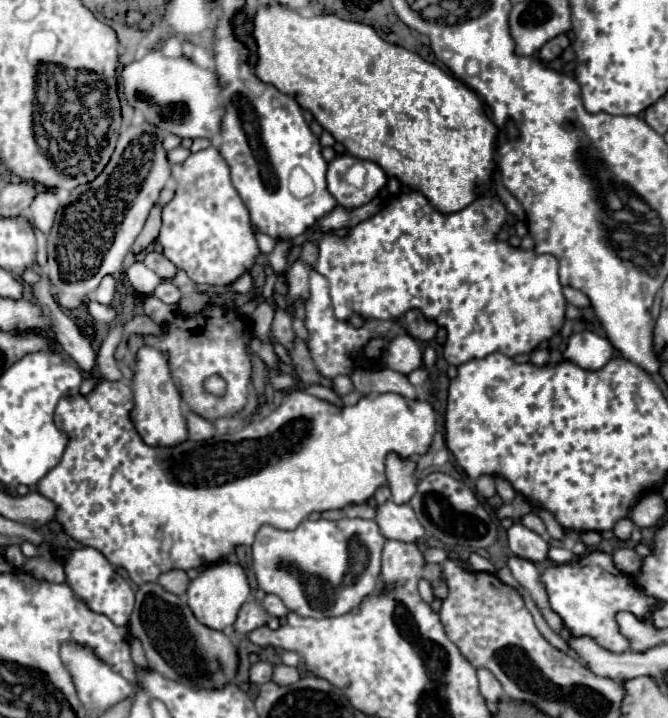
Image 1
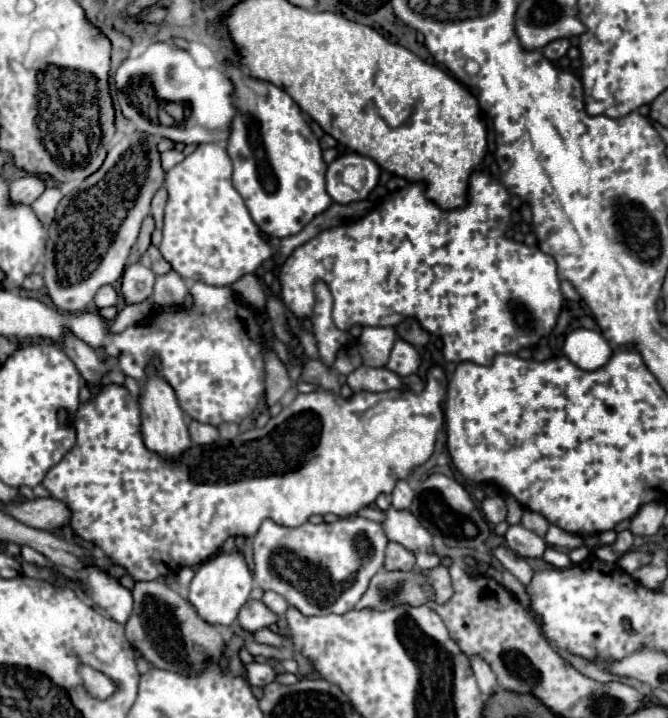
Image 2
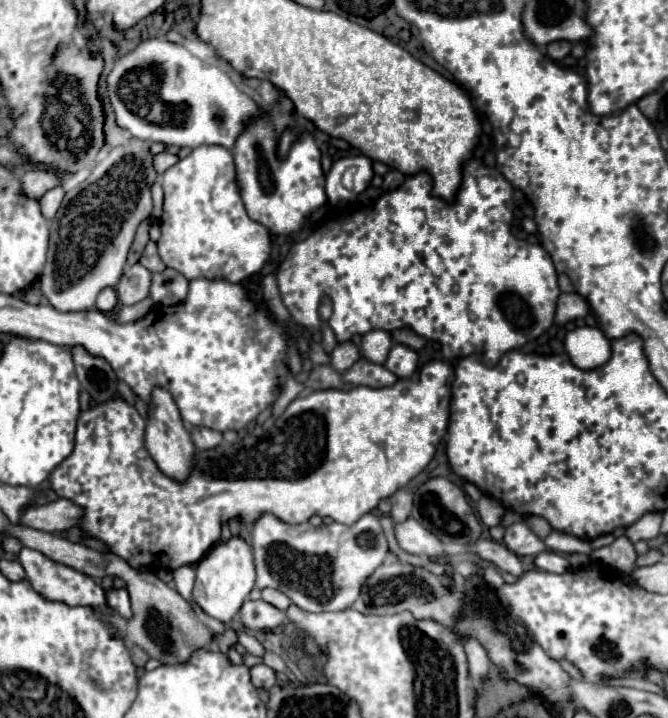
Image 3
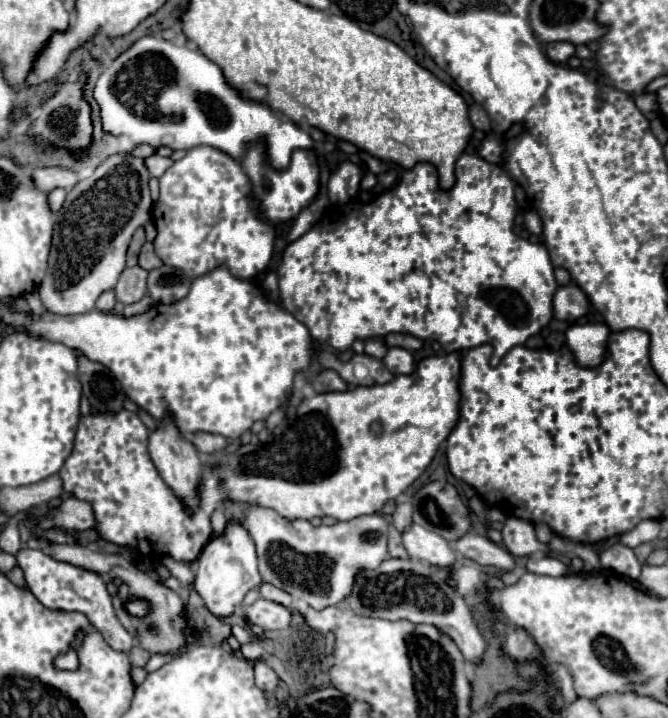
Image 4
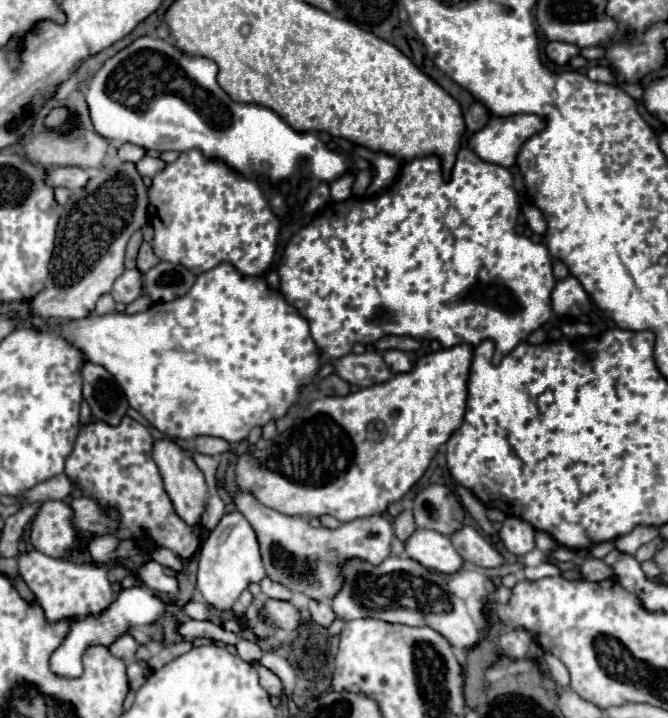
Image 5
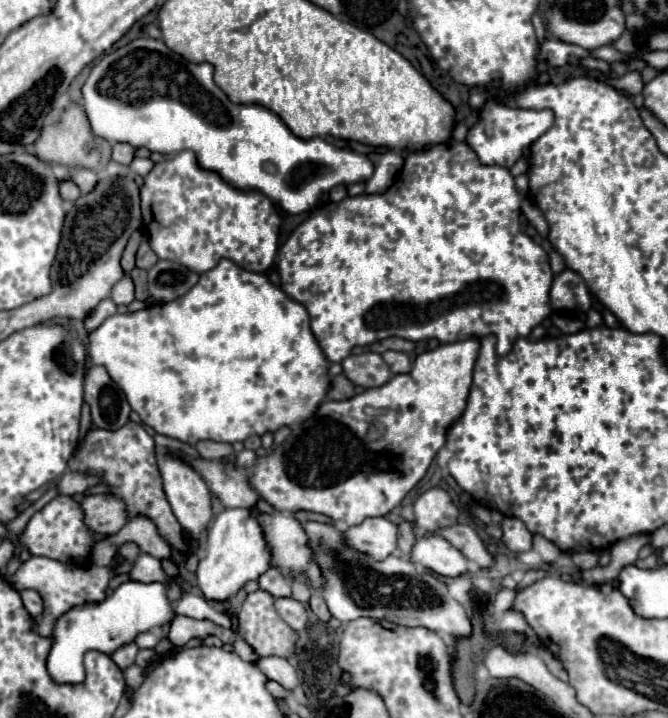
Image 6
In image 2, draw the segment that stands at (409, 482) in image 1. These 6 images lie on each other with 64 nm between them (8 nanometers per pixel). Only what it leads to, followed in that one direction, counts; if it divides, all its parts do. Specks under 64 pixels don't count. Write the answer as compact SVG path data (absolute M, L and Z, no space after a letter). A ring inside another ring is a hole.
M406 480L396 484L396 488L392 492L392 506L396 510L408 510L412 500L414 500L414 490L410 488L410 484Z

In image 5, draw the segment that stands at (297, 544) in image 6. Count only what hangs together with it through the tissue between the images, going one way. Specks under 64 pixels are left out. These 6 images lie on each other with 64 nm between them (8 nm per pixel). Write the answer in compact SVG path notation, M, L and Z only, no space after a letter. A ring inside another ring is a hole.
M234 490L234 506L252 524L260 524L260 552L264 560L266 574L272 580L284 584L292 592L306 594L308 598L324 600L332 598L340 590L340 570L338 566L356 556L372 564L380 564L390 556L390 546L394 540L394 526L384 516L368 516L342 524L336 530L312 528L300 516L286 516L272 508L260 504L250 492Z

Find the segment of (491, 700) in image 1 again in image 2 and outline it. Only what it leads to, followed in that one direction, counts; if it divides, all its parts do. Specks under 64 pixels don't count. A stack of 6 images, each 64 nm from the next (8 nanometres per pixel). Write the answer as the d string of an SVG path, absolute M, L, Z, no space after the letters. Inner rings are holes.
M474 654L474 656L470 658L470 666L472 666L474 678L476 678L476 682L478 682L478 688L480 688L480 692L482 692L484 696L490 696L492 692L496 692L496 688L500 688L496 676L492 674L492 670L490 670L490 666L488 666L488 662L486 662L480 654Z

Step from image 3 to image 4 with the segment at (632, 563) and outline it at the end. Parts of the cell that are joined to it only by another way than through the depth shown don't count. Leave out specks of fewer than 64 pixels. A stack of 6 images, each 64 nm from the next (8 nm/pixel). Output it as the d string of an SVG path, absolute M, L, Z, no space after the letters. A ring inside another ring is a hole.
M614 544L612 548L600 554L600 562L606 570L620 574L628 582L638 582L640 578L640 562L636 560L634 552L622 544Z

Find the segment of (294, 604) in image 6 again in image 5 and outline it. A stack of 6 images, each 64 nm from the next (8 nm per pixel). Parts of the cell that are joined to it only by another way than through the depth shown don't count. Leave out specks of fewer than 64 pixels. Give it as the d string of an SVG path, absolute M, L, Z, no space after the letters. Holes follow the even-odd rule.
M264 600L264 614L270 618L270 622L286 632L292 632L300 626L300 612L292 602L284 600Z

